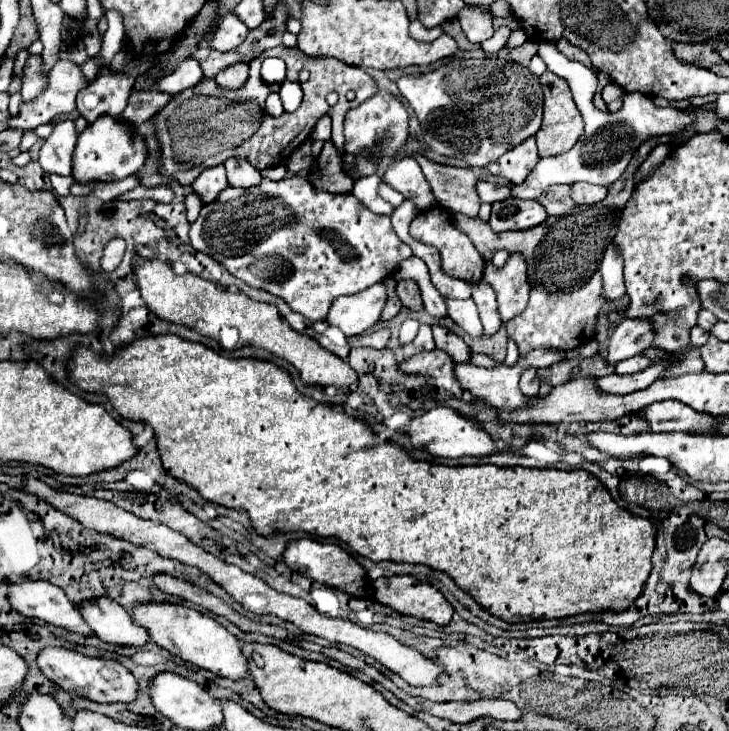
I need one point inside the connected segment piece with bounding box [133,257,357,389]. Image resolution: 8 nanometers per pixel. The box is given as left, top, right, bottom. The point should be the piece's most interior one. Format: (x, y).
(187, 299)

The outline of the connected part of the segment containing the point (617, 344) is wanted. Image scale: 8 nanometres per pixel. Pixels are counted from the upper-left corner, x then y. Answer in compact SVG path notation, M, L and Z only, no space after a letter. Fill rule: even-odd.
M645 317L641 319L623 319L613 335L609 337L609 355L607 355L607 363L615 365L623 359L629 359L633 355L643 353L645 349L649 349L653 345L655 339L655 329L653 323L645 321Z

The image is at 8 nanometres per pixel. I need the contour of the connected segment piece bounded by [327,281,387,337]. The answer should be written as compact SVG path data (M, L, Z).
M383 281L381 285L371 285L365 289L365 293L355 293L353 297L337 297L329 309L327 323L337 325L347 337L359 335L379 321L385 301L387 285Z

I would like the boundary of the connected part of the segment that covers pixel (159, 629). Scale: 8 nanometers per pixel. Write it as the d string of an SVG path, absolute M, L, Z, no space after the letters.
M155 601L133 605L129 615L133 617L133 621L137 621L137 625L143 625L143 629L147 629L149 639L153 643L177 655L179 659L189 661L221 677L231 679L247 677L247 659L239 649L241 647L239 639L231 635L223 625L219 625L213 617L179 603L155 603Z

